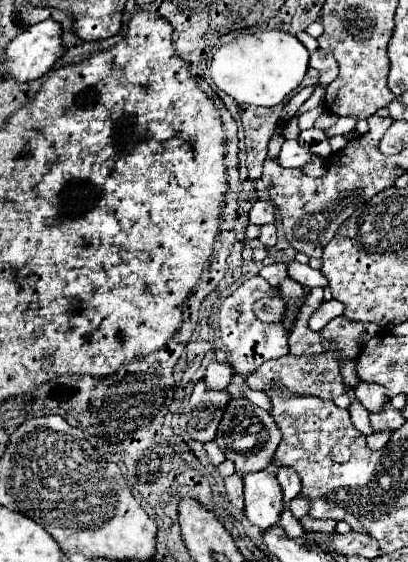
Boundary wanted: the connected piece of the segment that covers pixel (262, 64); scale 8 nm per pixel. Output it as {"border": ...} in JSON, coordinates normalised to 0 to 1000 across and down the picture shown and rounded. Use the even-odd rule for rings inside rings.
{"border":[[[672,52],[583,62],[569,77],[525,91],[515,126],[534,158],[564,169],[578,183],[672,190],[740,148],[755,126],[755,105],[755,87],[725,66]]]}

